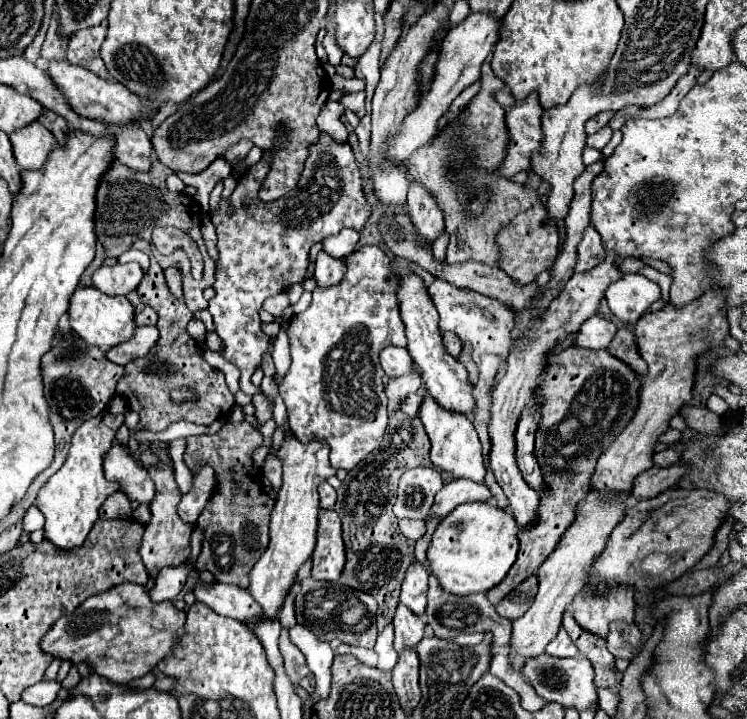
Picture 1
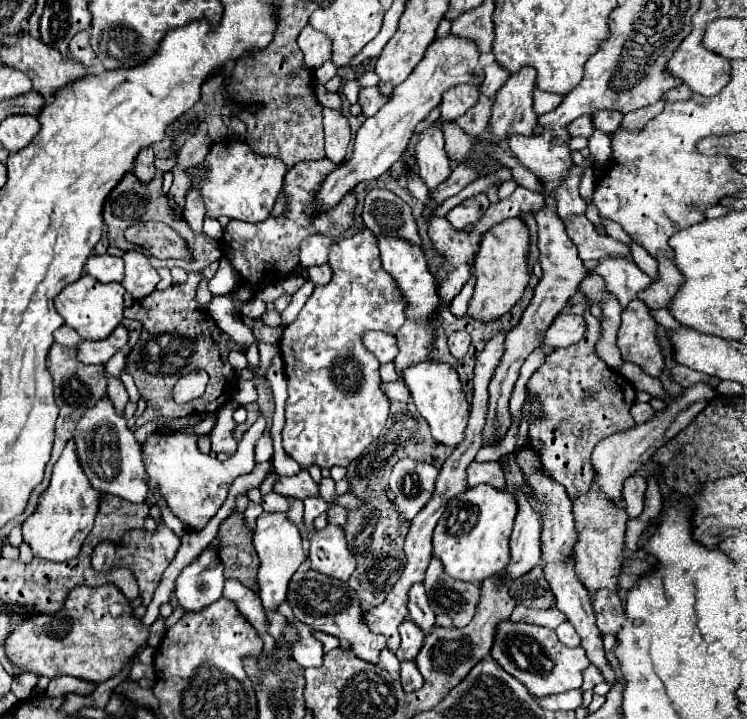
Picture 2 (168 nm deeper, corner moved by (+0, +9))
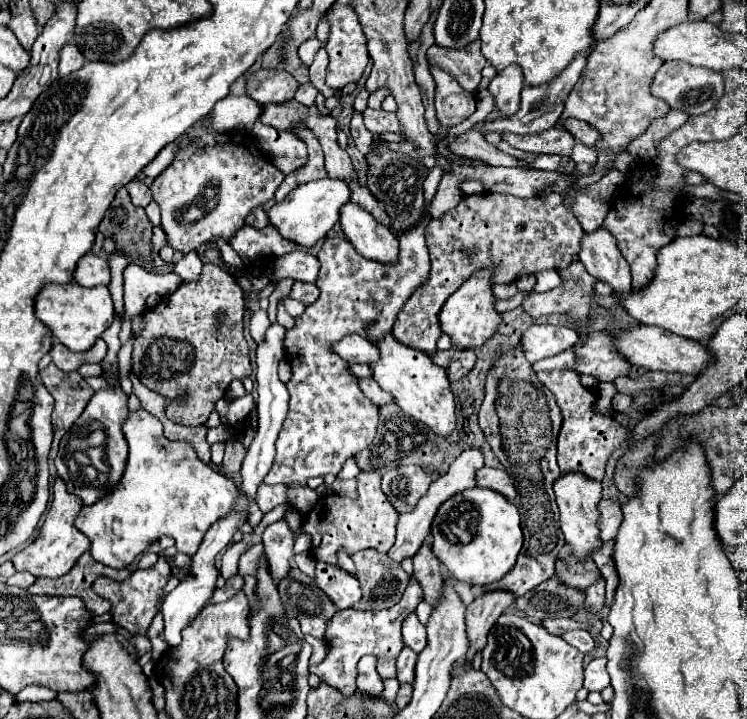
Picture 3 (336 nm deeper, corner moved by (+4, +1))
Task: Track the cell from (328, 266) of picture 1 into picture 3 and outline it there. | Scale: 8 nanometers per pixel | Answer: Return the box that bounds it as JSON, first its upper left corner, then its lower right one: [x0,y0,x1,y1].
[290,281,320,305]

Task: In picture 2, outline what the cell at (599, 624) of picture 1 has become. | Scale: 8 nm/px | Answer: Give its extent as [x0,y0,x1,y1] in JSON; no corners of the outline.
[572,489,628,593]

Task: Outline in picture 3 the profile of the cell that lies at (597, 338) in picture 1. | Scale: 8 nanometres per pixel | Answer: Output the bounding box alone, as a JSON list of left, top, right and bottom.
[522,325,578,363]

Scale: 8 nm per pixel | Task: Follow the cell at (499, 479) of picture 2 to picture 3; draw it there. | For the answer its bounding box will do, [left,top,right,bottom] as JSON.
[476,467,516,501]

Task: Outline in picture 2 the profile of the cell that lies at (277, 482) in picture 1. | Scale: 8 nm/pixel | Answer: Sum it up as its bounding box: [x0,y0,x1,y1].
[254,513,308,611]

